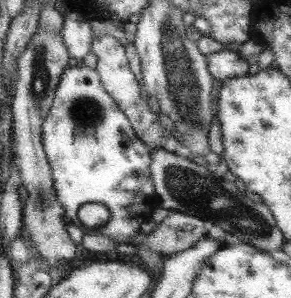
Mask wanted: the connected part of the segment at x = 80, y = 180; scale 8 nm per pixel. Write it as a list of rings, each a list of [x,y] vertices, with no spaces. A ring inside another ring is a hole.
[[[67,66],[61,72],[59,82],[56,86],[56,91],[52,100],[52,106],[48,110],[48,114],[44,116],[44,122],[40,126],[40,142],[45,153],[47,164],[50,166],[50,177],[52,177],[52,188],[55,190],[56,200],[62,205],[64,209],[64,218],[69,220],[69,224],[78,226],[83,234],[103,234],[104,236],[114,239],[118,243],[130,242],[129,238],[132,238],[137,233],[140,233],[140,224],[148,221],[151,217],[150,214],[155,208],[159,207],[159,200],[153,189],[152,180],[150,180],[150,172],[148,172],[149,160],[149,149],[145,146],[144,142],[140,141],[134,134],[132,127],[130,126],[129,120],[126,115],[116,106],[116,103],[112,98],[101,88],[102,84],[99,82],[97,72],[88,66]],[[88,202],[96,202],[96,204],[103,204],[106,206],[106,210],[109,212],[109,219],[103,225],[103,227],[94,229],[83,226],[78,218],[76,217],[76,210],[82,206],[82,204],[88,204]]]

